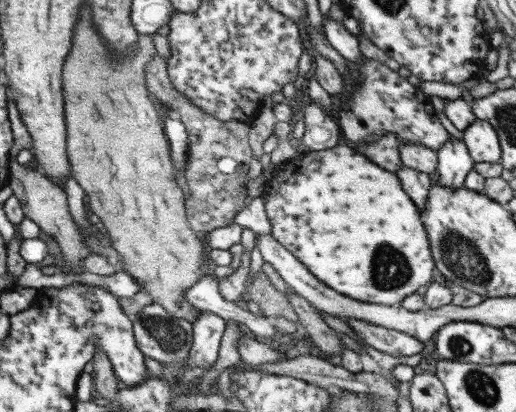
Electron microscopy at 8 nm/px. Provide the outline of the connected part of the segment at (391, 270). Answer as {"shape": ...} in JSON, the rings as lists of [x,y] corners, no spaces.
{"shape":[[[334,145],[324,150],[302,152],[296,154],[288,162],[278,164],[272,171],[272,177],[263,187],[264,208],[270,221],[271,236],[277,240],[298,262],[301,262],[314,278],[332,290],[350,297],[355,301],[378,303],[379,305],[392,306],[398,304],[403,298],[415,292],[416,288],[431,282],[435,264],[431,257],[426,231],[420,220],[420,212],[414,203],[402,192],[400,182],[394,173],[378,168],[376,164],[368,162],[359,150],[354,150],[346,145]]]}

